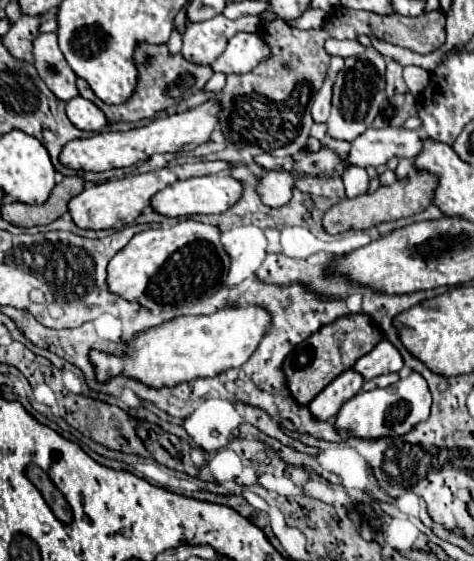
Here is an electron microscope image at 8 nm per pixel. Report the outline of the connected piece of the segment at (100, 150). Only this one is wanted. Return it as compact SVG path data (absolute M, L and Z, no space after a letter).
M215 99L171 117L157 117L145 127L135 127L121 133L95 133L89 139L73 139L69 141L59 155L61 165L75 171L109 171L115 167L129 167L139 161L149 159L155 153L177 153L177 151L193 151L195 147L207 143L211 133L217 127L219 103Z

